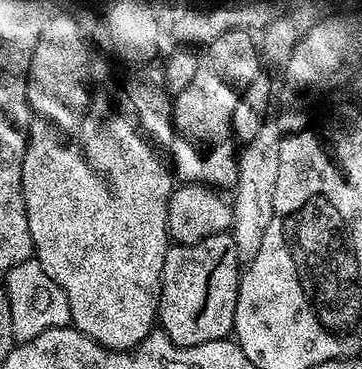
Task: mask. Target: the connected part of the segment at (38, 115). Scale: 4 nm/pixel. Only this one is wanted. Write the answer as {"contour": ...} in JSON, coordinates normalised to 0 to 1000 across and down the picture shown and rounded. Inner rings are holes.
{"contour":[[[149,43],[127,54],[122,81],[110,81],[110,103],[99,114],[99,136],[83,160],[83,187],[72,203],[72,252],[77,255],[77,276],[83,279],[83,360],[72,377],[72,415],[66,417],[66,450],[61,453],[61,523],[66,526],[66,558],[77,580],[77,623],[88,634],[88,667],[94,669],[91,702],[102,705],[105,718],[122,732],[122,743],[133,743],[133,753],[144,753],[155,764],[155,775],[166,775],[166,786],[177,786],[177,797],[188,808],[188,829],[193,832],[193,878],[213,889],[215,897],[249,911],[271,932],[296,949],[356,949],[373,943],[384,927],[414,908],[431,878],[436,851],[436,810],[442,808],[442,786],[448,783],[448,734],[453,732],[453,699],[459,680],[472,672],[475,653],[470,631],[459,623],[464,602],[464,547],[470,528],[486,507],[486,480],[475,463],[472,447],[464,442],[461,412],[470,388],[481,382],[481,328],[475,322],[475,263],[448,230],[445,214],[414,206],[367,206],[367,192],[337,190],[348,195],[323,195],[312,184],[318,176],[273,133],[249,117],[246,106],[232,95],[218,57],[202,43]]]}

